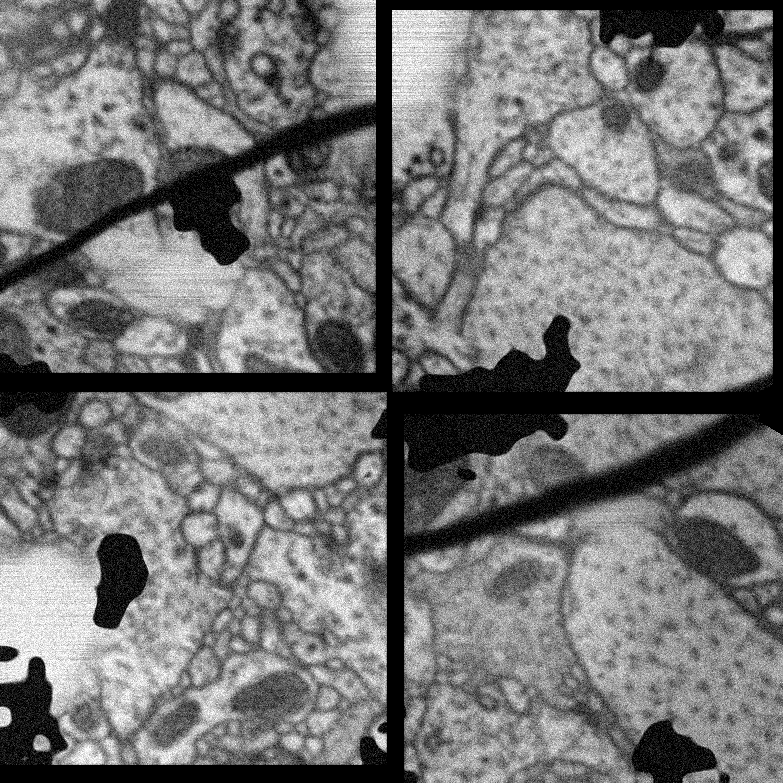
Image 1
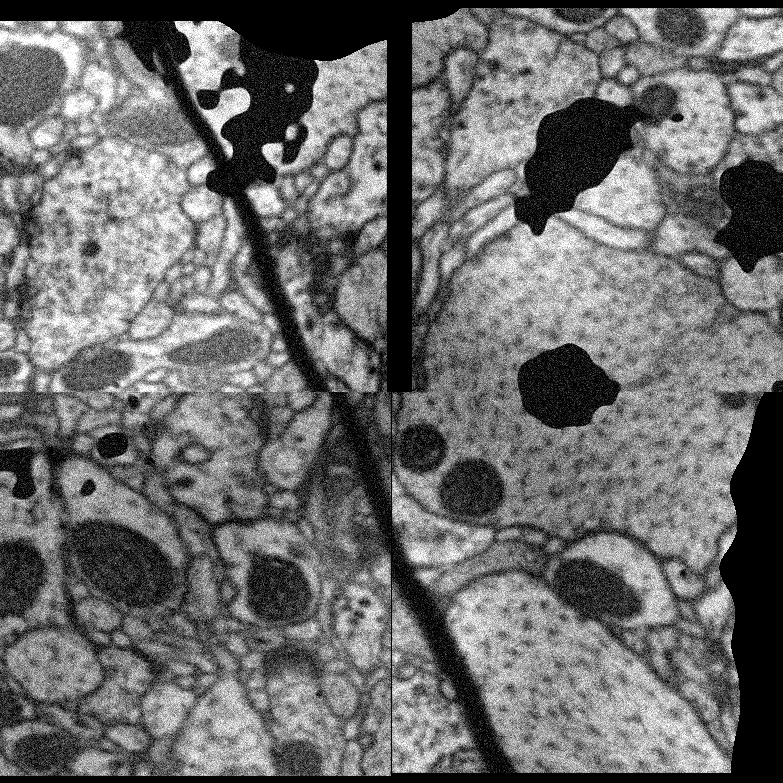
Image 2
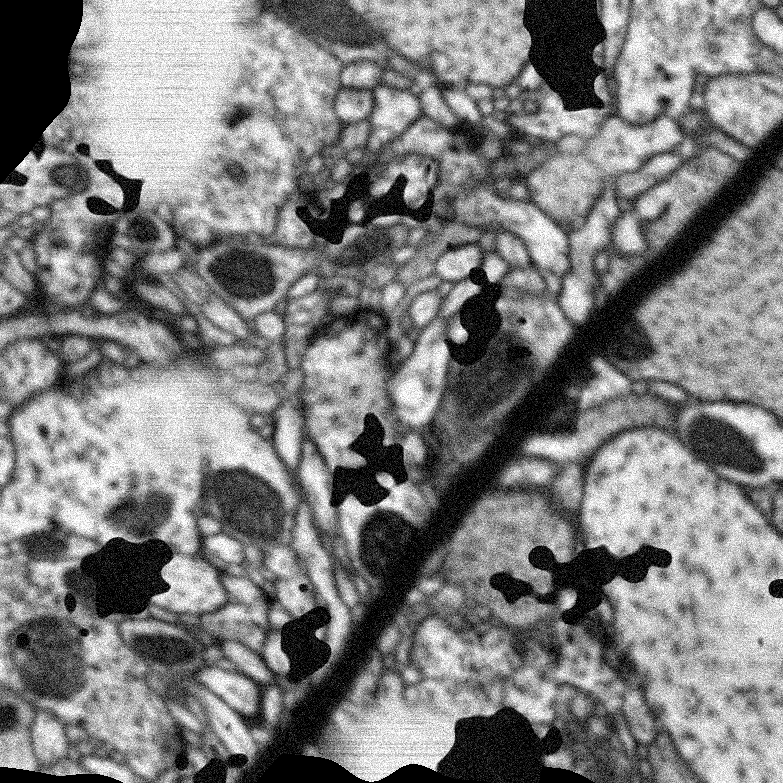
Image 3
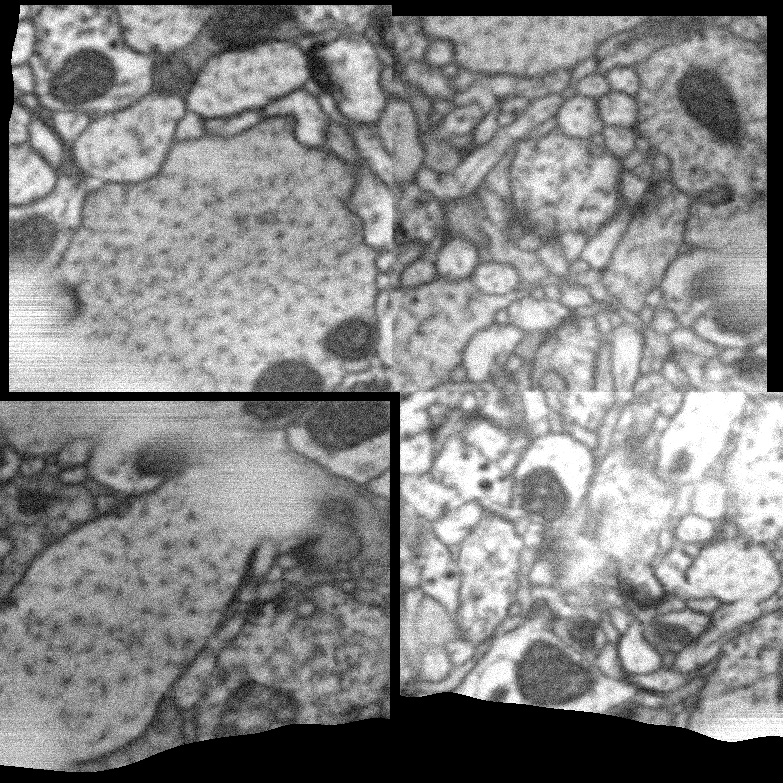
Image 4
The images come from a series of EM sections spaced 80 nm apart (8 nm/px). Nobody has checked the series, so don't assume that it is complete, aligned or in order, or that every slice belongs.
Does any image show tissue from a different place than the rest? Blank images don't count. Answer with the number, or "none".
none

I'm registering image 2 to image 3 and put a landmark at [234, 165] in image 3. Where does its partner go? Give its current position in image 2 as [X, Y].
[90, 287]

